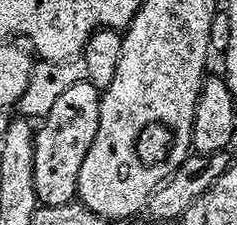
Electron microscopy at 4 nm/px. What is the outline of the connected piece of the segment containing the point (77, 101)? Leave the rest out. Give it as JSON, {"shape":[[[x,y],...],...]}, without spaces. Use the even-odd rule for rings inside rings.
{"shape":[[[87,79],[77,82],[77,86],[72,86],[70,90],[65,90],[65,94],[61,94],[59,101],[53,105],[53,110],[49,110],[49,114],[43,117],[38,125],[33,146],[33,186],[35,199],[39,204],[61,206],[70,204],[76,199],[81,162],[85,162],[85,154],[89,154],[89,146],[93,146],[93,138],[97,138],[100,99],[100,88],[90,84]]]}

